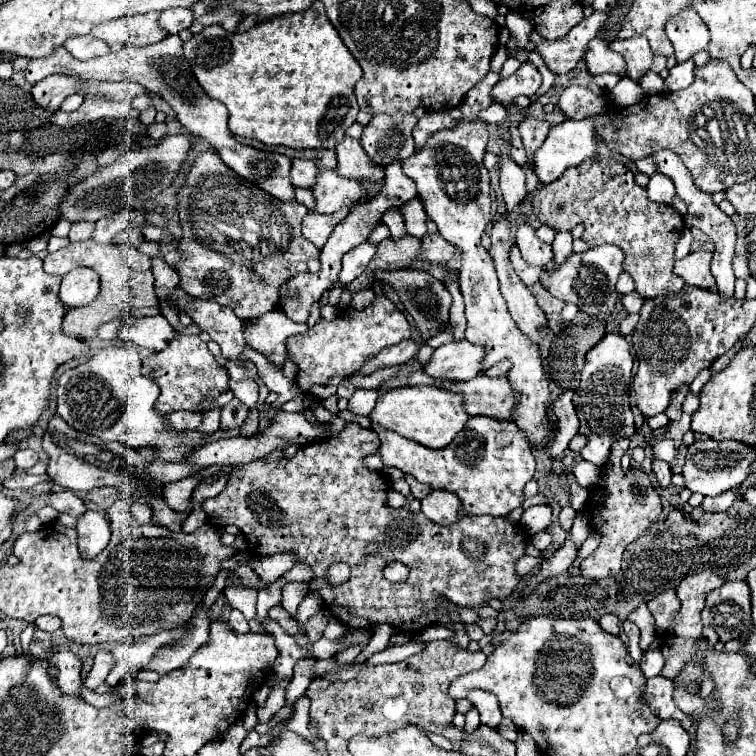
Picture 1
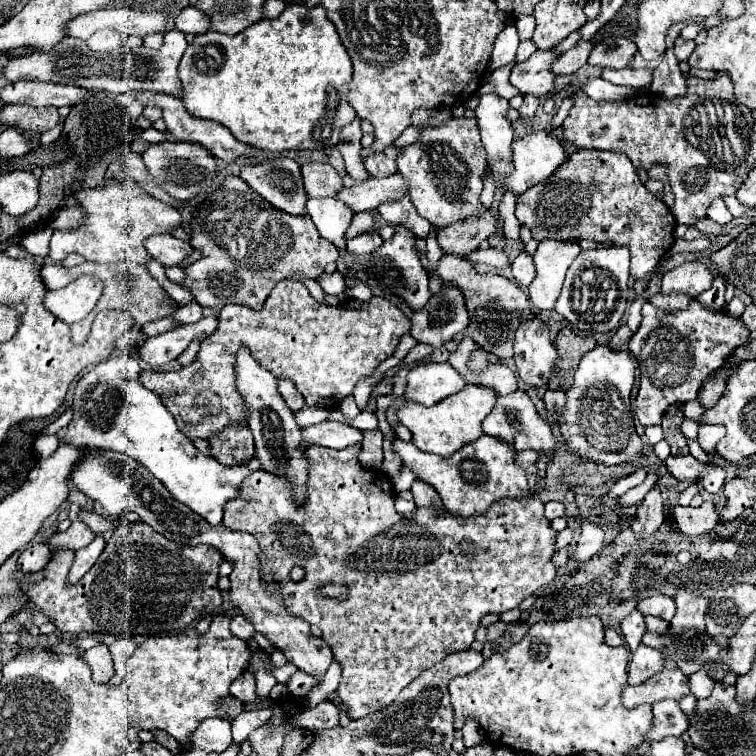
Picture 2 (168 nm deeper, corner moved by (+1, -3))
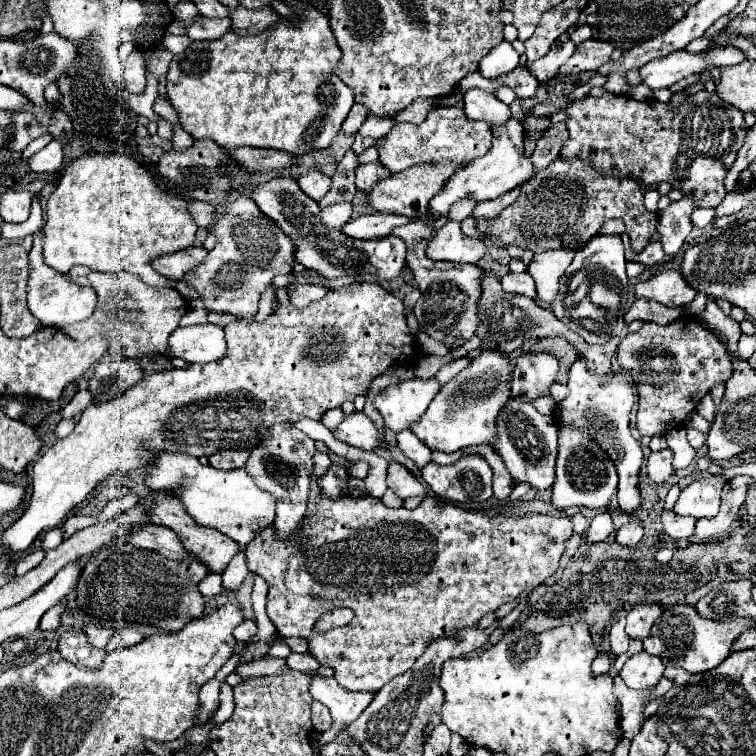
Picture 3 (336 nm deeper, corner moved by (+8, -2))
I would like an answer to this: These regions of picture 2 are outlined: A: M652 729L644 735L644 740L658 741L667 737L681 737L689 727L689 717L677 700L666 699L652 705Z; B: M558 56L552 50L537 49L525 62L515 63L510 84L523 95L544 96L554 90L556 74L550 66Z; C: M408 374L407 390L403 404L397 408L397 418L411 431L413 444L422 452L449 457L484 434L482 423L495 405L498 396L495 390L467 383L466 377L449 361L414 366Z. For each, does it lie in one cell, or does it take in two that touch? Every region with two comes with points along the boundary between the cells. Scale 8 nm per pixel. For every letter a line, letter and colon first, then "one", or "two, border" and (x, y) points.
A: one
B: one
C: two, border (467, 383), (458, 391), (430, 405), (404, 399)

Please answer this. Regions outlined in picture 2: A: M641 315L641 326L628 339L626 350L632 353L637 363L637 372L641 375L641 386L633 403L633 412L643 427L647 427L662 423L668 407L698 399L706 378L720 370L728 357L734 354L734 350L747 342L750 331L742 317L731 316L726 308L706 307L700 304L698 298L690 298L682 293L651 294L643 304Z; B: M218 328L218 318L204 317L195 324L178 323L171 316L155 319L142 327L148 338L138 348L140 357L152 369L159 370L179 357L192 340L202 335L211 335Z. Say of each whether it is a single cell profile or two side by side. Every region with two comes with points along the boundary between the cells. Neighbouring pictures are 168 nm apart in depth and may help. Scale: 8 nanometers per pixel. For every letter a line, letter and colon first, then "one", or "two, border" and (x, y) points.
A: two, border (690, 298), (686, 306), (681, 309), (664, 309), (648, 300)
B: two, border (179, 325), (163, 333), (148, 337)

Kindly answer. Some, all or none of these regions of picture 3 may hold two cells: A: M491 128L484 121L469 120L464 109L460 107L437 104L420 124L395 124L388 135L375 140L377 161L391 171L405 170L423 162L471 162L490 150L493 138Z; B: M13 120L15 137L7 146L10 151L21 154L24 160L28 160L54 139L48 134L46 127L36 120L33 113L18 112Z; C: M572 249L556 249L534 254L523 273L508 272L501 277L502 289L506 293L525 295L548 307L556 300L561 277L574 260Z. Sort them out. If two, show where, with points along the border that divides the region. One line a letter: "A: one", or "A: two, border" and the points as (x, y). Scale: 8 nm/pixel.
A: one
B: two, border (47, 134), (41, 134), (34, 138), (21, 153)
C: two, border (527, 270), (535, 282), (535, 298)

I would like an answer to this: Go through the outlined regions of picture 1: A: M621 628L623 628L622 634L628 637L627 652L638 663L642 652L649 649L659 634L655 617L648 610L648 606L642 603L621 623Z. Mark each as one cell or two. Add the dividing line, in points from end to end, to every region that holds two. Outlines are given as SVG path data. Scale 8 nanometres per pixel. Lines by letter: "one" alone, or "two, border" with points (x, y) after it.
A: two, border (627, 619), (639, 629), (638, 646), (643, 651)

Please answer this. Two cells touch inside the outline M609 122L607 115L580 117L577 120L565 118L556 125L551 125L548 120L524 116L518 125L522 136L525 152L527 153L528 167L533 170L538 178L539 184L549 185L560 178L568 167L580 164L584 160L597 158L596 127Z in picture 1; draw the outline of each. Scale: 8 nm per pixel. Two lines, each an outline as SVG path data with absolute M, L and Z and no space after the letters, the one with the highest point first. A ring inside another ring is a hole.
M529 115L524 116L518 125L519 133L522 136L525 152L527 153L528 167L532 165L533 152L540 148L540 144L546 139L552 125L548 120L531 118Z
M597 115L580 117L577 120L565 118L564 121L553 125L544 142L540 144L540 148L533 152L531 169L539 184L549 185L560 178L568 167L597 158L596 127L608 122L607 115Z

